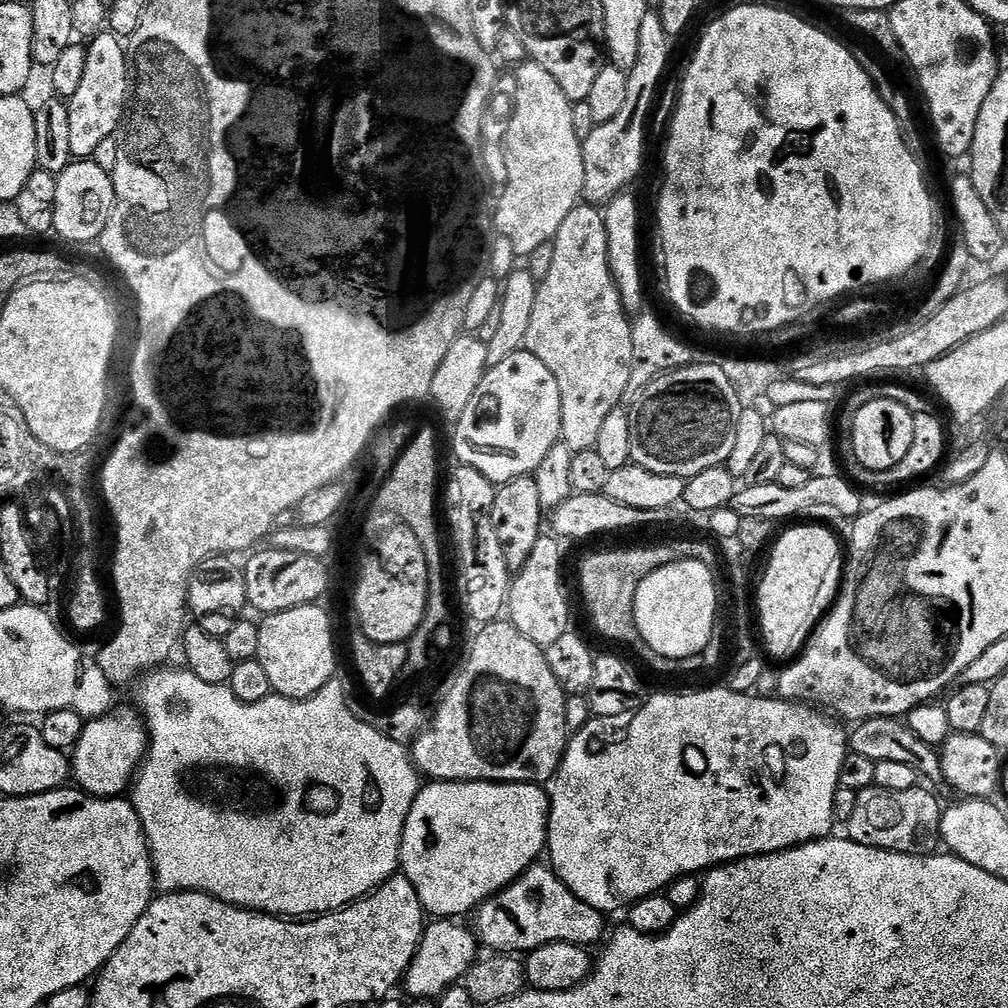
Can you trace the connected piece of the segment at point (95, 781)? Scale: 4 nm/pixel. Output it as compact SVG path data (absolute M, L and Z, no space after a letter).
M135 707L119 708L107 716L89 719L82 730L82 738L78 738L70 756L75 783L90 796L123 797L148 754L150 733L143 715Z

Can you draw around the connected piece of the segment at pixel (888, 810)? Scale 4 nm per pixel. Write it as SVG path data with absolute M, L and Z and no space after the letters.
M873 786L857 791L854 818L846 822L847 839L885 848L891 852L905 852L911 856L927 856L941 847L940 818L942 803L923 786L908 790L888 790Z

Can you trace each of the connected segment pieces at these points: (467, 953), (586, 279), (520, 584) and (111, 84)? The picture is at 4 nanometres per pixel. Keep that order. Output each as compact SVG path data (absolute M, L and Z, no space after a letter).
M436 918L424 929L424 937L420 940L420 949L404 975L402 988L416 1000L432 1000L441 996L447 988L461 983L468 975L478 959L478 937L471 927L463 928L463 923L452 918Z
M581 202L566 214L558 234L553 240L554 262L550 274L540 282L538 298L534 298L534 314L530 317L530 330L526 330L524 348L535 354L554 374L558 394L562 398L562 426L560 435L573 453L595 449L602 422L610 410L621 407L621 400L629 385L631 374L633 321L624 311L624 303L616 279L608 265L608 235L604 213L595 204Z
M541 535L526 566L515 573L506 603L510 623L526 634L530 642L539 644L545 650L570 628L568 596L564 593L564 576L560 573L560 545L561 541L555 535Z
M104 30L86 49L82 82L70 96L70 150L76 158L95 157L95 152L121 131L130 104L130 56L125 41L115 32Z

